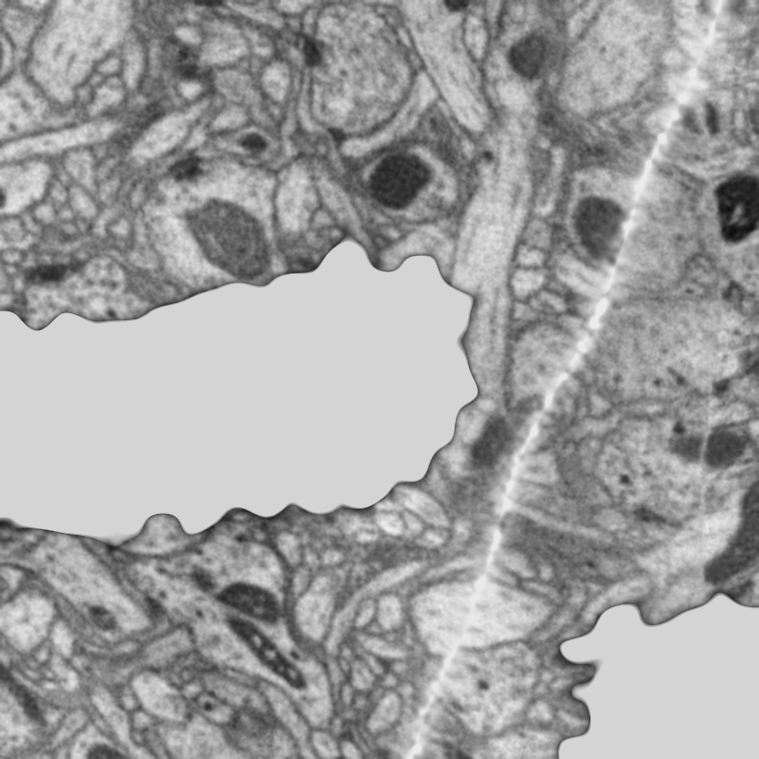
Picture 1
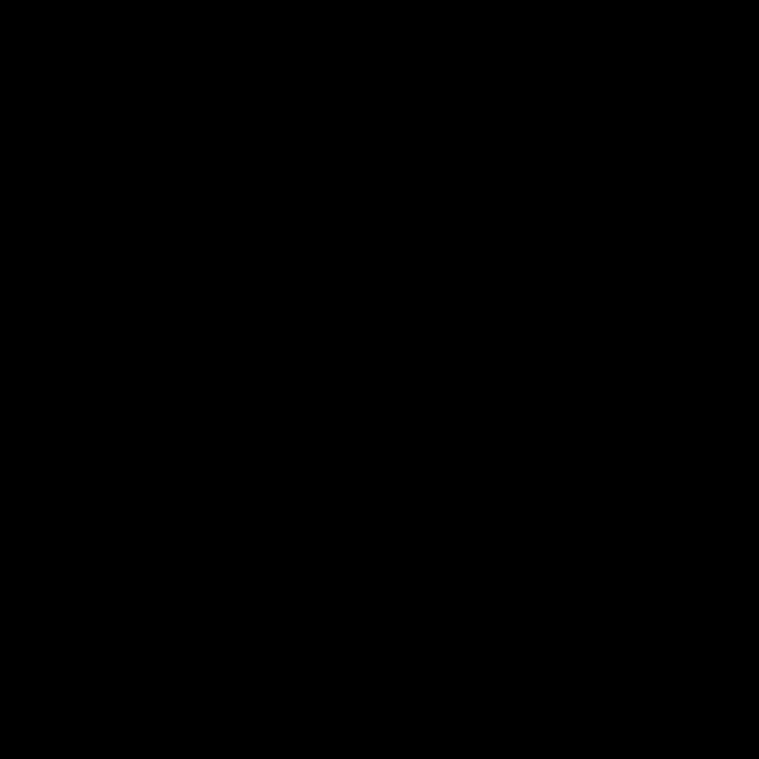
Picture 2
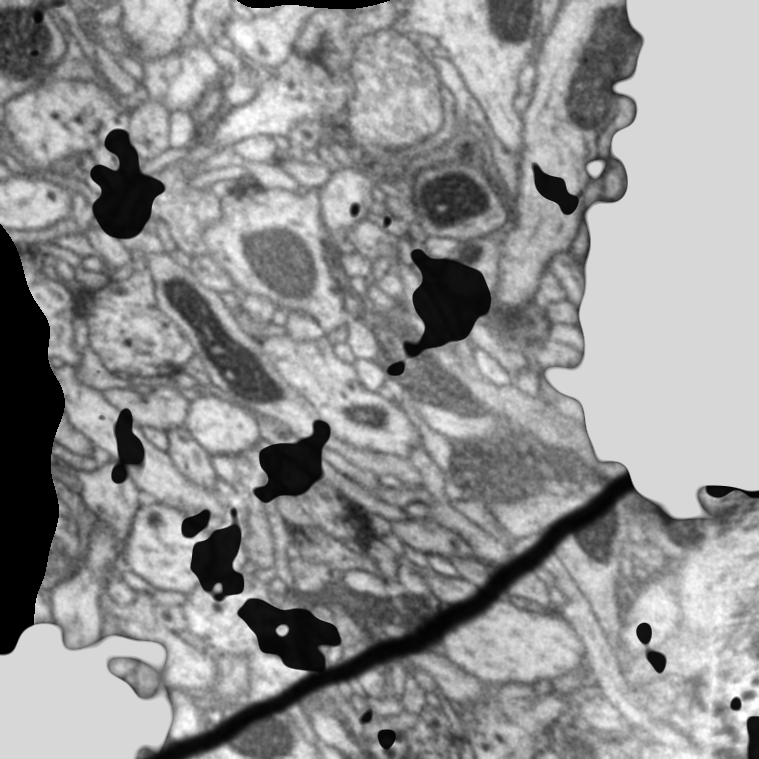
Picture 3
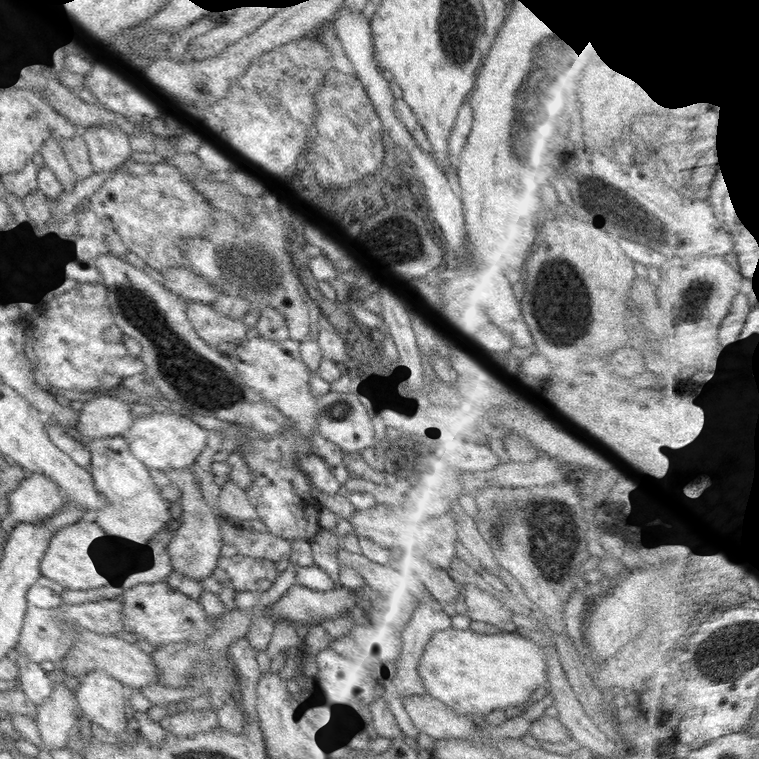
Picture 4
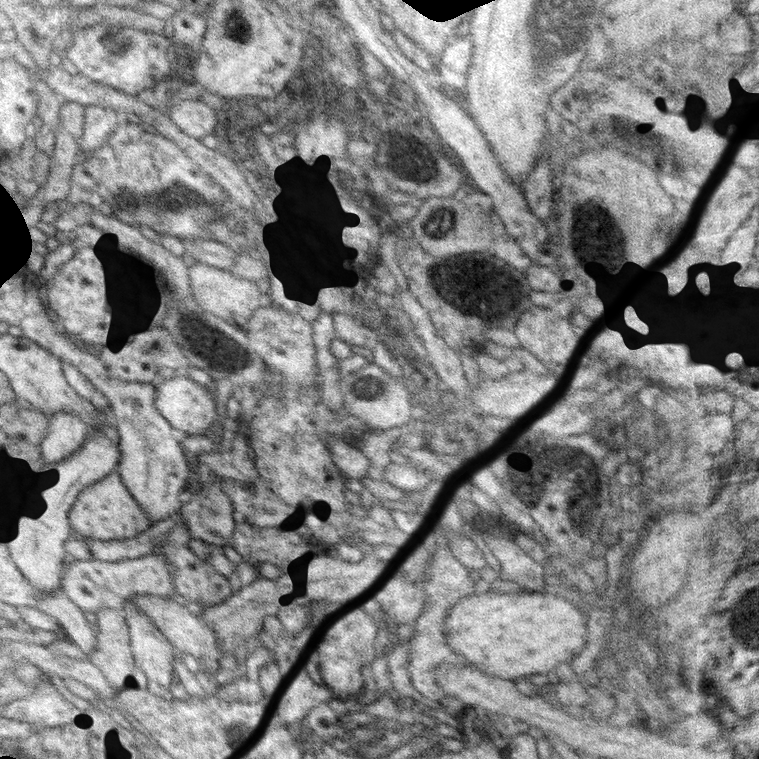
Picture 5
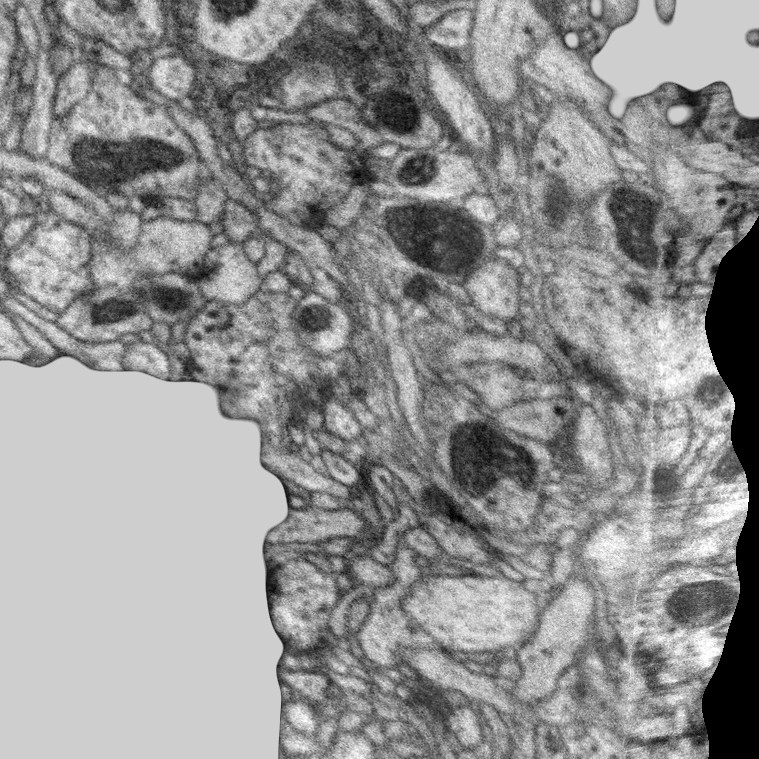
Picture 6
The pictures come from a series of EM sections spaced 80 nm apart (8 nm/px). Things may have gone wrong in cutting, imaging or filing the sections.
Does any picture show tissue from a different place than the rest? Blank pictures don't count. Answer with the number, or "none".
none

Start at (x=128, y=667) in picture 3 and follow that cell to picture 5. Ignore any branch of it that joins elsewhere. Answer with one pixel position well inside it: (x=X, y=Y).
(x=91, y=583)

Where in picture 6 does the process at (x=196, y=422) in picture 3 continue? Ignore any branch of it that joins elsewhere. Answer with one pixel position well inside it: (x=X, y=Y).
(x=145, y=362)

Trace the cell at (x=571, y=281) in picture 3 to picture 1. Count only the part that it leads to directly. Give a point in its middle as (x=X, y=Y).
(x=584, y=282)

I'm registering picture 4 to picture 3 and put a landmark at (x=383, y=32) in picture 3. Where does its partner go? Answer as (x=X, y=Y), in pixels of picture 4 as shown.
(x=341, y=66)

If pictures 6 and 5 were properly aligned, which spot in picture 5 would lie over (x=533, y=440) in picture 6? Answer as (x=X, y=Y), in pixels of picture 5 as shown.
(x=584, y=437)

